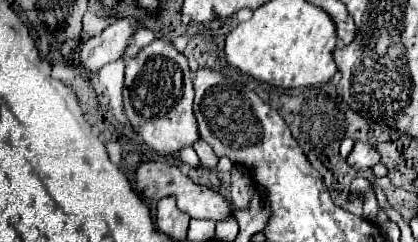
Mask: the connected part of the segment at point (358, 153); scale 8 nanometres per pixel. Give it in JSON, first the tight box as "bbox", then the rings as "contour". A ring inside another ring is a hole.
{"bbox":[347,142,379,170],"contour":[[[355,142],[353,152],[347,156],[347,164],[353,170],[371,170],[377,162],[379,162],[379,154],[373,152],[373,146],[363,142]]]}

